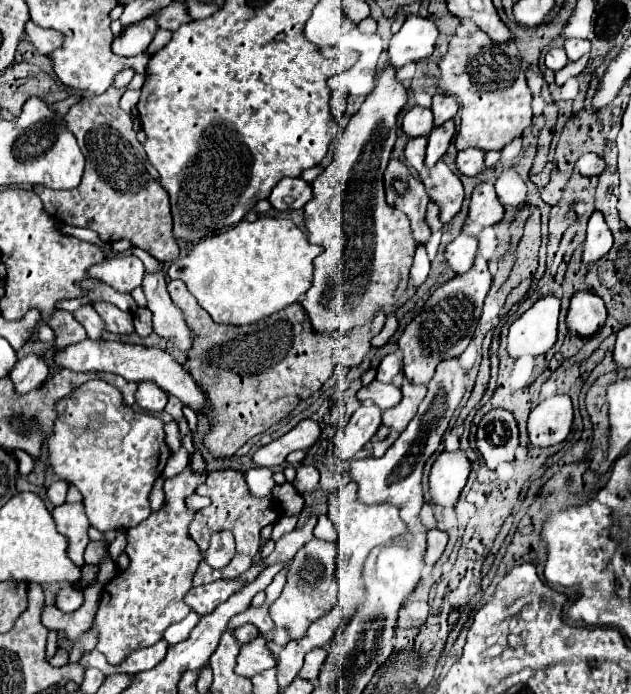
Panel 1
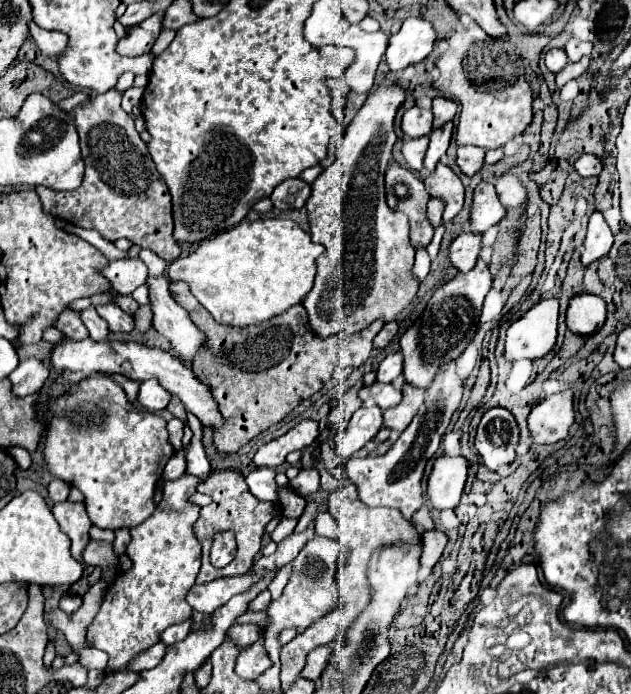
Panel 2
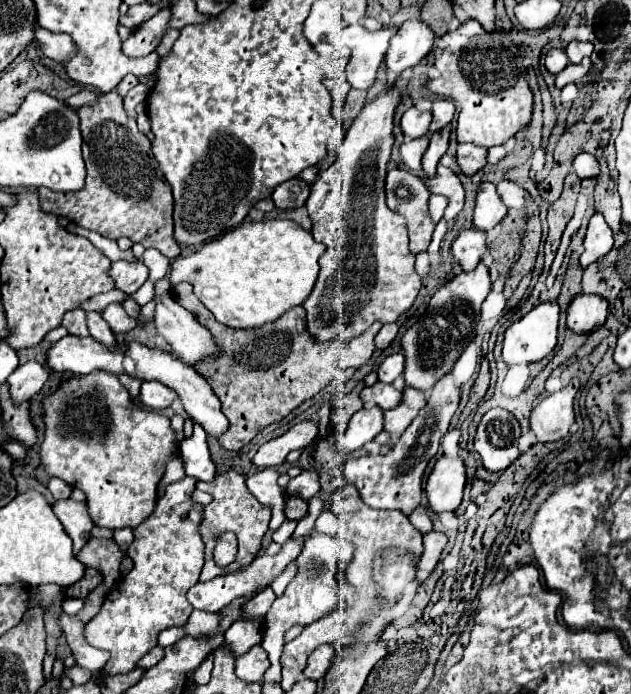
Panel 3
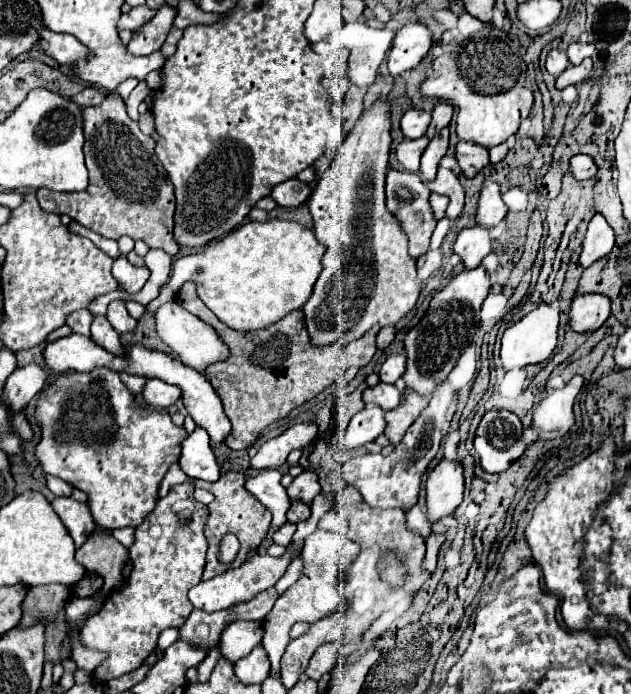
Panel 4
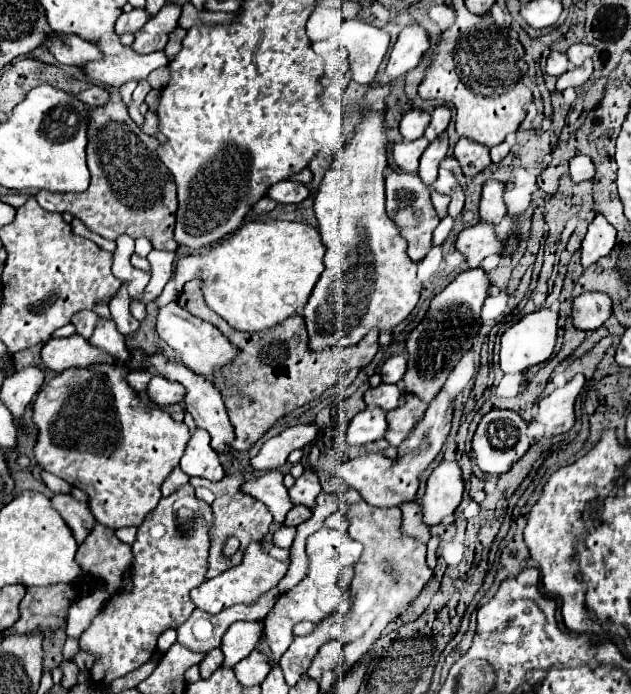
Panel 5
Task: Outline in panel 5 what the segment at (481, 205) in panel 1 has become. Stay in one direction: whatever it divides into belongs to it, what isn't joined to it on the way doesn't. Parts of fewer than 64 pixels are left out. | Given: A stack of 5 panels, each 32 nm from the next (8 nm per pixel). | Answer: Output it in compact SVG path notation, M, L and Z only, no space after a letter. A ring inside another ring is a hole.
M486 180L482 188L482 200L480 200L480 220L498 224L506 214L504 204L504 184L498 180Z

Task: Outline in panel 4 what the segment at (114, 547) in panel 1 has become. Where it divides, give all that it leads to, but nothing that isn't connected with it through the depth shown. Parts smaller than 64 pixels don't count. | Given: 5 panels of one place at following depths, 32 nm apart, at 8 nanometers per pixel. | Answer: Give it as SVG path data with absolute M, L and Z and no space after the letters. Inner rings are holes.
M125 527L113 530L112 535L114 536L114 538L116 538L116 540L118 540L124 546L130 547L135 540L134 532L135 532L134 528Z

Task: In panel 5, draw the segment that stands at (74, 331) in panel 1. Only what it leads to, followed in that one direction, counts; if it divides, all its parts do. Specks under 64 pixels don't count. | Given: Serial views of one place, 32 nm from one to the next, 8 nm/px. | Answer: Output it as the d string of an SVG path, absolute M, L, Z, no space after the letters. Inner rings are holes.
M82 310L82 312L78 312L78 314L72 318L72 324L76 326L76 332L88 340L88 338L92 336L94 324L98 324L98 320L100 320L100 316L98 316L96 312L92 312L92 310Z

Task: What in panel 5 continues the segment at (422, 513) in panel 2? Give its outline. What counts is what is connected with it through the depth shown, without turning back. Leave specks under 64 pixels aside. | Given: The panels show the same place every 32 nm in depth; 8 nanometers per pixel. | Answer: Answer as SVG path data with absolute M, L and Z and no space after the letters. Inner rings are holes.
M406 502L400 504L400 510L402 510L402 532L410 538L416 538L422 544L428 544L430 532L428 526L424 526L422 522L422 508L416 502Z

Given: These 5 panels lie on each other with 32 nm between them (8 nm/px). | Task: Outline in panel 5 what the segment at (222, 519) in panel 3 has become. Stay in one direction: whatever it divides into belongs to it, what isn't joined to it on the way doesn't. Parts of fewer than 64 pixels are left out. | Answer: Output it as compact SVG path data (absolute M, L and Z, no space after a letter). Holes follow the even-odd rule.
M242 474L226 476L226 478L222 478L220 482L210 482L210 480L206 480L206 478L190 478L190 484L192 484L194 488L206 486L206 488L210 488L210 490L214 492L214 496L216 496L216 500L212 502L214 526L210 528L210 542L212 542L212 544L210 544L210 562L208 562L210 568L208 568L206 578L214 578L214 576L218 576L218 574L230 570L232 566L240 564L246 546L248 546L252 540L262 540L262 538L266 536L266 532L268 532L268 526L272 524L272 514L270 514L270 510L268 510L262 502L258 502L258 500L254 500L252 496L244 494L244 492L240 490L240 484L242 484L242 482L244 482ZM230 536L236 536L236 538L240 540L240 548L238 548L238 552L236 552L232 558L226 558L226 556L224 556L224 544L226 544L226 540L228 540Z

